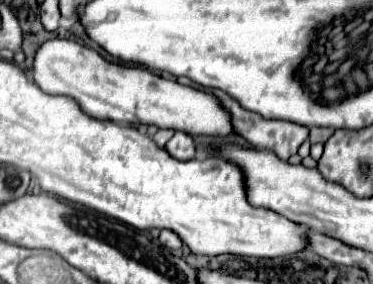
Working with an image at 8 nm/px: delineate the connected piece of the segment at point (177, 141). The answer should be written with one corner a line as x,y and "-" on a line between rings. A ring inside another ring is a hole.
177,131
169,139
169,143
165,145
165,149
167,149
167,153
171,157
181,159
181,161
187,161
187,159
195,157
195,141
193,141
193,137
189,137
187,133
181,133
181,131

